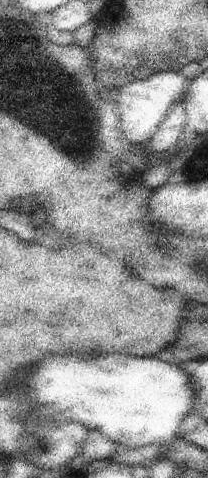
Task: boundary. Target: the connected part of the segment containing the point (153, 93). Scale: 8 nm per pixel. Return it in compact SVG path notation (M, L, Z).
M162 71L147 79L133 80L115 92L113 97L118 106L123 137L137 146L149 141L189 88L190 81L185 76L174 71Z

